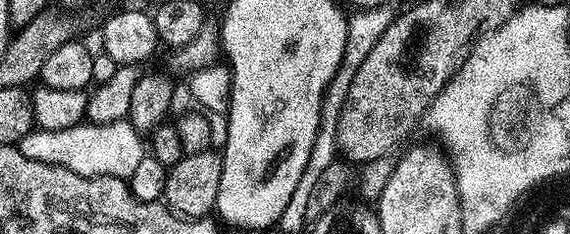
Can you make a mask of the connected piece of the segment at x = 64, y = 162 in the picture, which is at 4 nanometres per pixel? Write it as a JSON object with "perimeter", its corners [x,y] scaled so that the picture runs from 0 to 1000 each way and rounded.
{"perimeter":[[[221,504],[189,530],[140,521],[114,556],[79,556],[63,543],[51,573],[44,573],[44,590],[37,590],[30,624],[37,658],[44,658],[44,675],[58,675],[58,692],[98,701],[114,726],[128,726],[128,744],[137,752],[204,752],[214,769],[223,769],[233,744],[233,726],[247,697],[247,675],[254,658],[253,585]]]}

